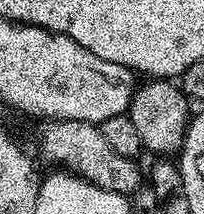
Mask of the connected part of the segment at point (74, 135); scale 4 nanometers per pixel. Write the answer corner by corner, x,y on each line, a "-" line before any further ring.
48,120
43,126
43,134
39,137
38,156
44,157
47,161
52,161
52,166
62,167
70,171
76,177
83,178
84,181
93,183
105,191
132,195
139,189
139,184
144,184
145,173
135,166
136,162
130,157
117,155
113,147
109,147
102,128
98,124
75,121
52,121

